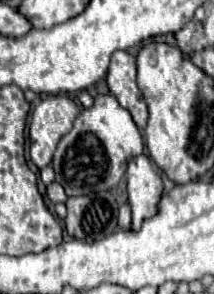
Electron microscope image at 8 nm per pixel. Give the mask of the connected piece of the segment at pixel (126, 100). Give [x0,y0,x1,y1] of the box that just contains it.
[106,51,148,129]

